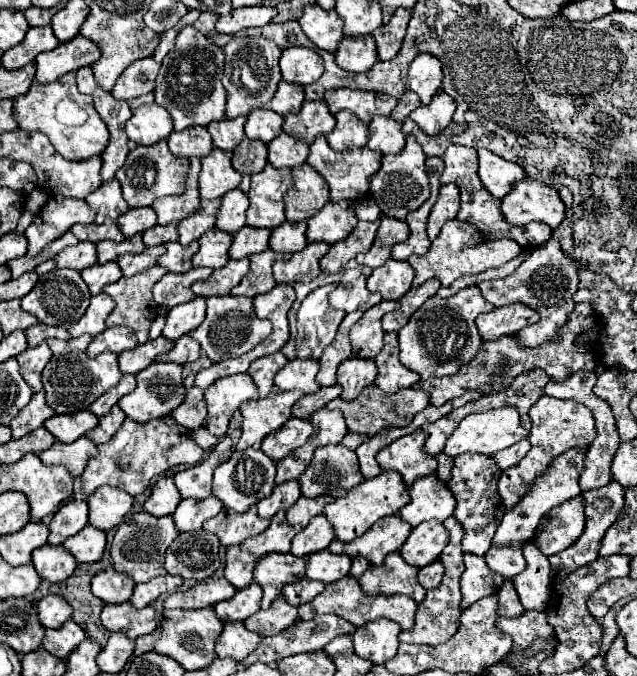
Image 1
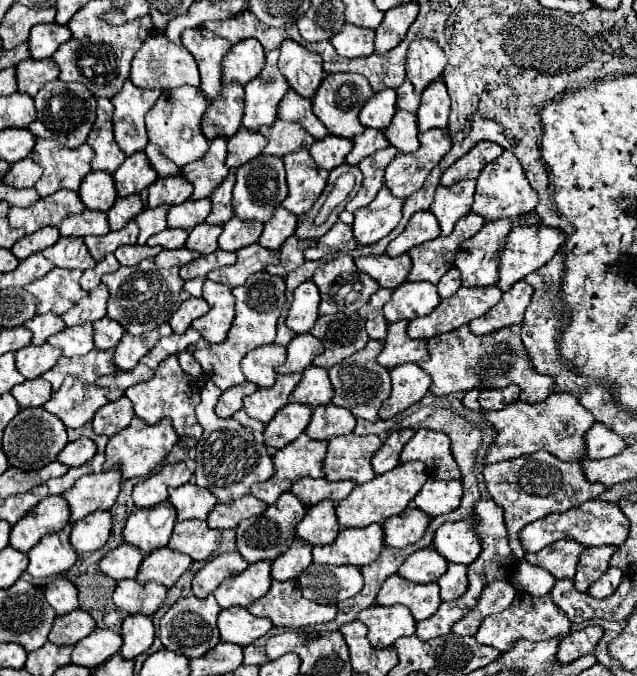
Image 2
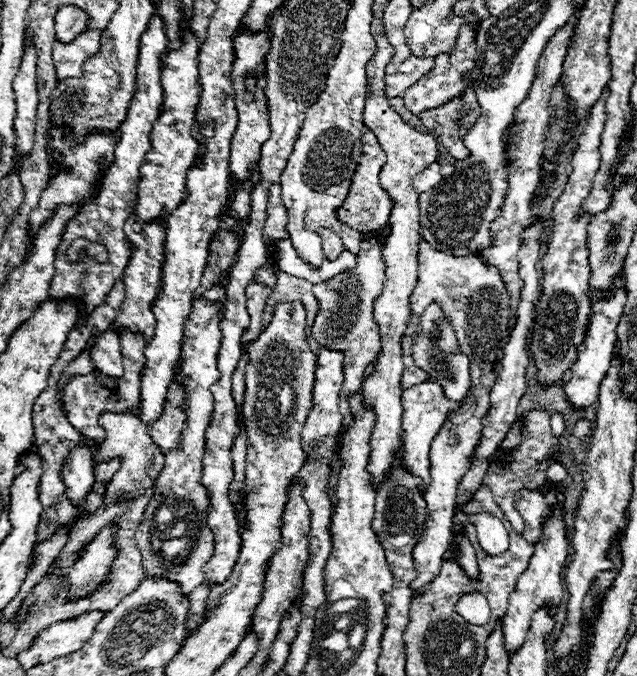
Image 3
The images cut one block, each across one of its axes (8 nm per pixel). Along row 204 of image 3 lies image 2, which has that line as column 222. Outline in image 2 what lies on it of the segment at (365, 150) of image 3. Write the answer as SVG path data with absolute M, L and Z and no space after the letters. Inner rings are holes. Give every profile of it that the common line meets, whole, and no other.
M256 272L240 288L232 288L232 294L236 298L236 304L234 304L236 316L234 316L234 324L232 324L226 340L220 342L220 344L210 344L204 350L192 352L194 358L200 362L204 374L220 390L228 390L228 388L232 388L236 384L242 384L244 382L244 374L242 374L242 368L240 368L242 358L250 350L274 342L274 338L276 338L276 320L280 316L282 304L286 302L284 292L286 292L284 278L276 278L276 276L268 274L268 272Z

